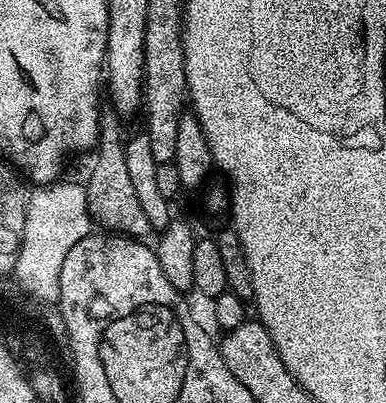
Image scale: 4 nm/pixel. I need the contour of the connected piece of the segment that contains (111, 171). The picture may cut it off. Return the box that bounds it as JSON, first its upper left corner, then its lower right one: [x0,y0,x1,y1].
[84,106,151,238]

